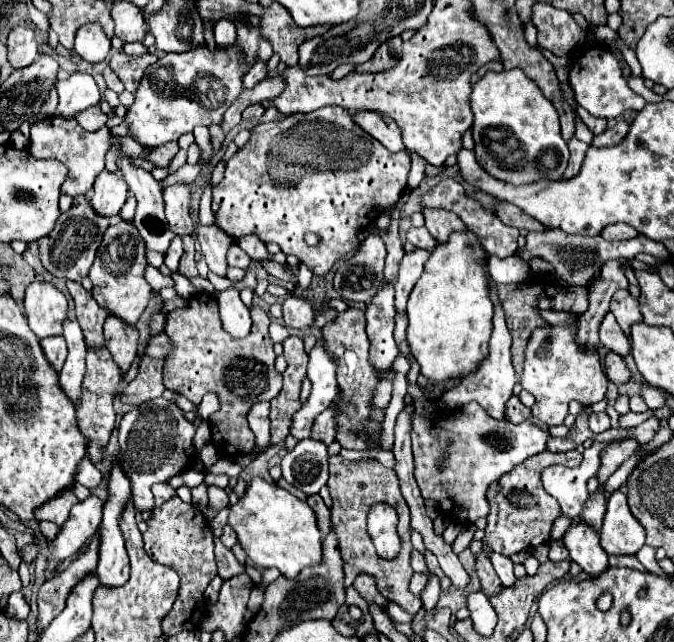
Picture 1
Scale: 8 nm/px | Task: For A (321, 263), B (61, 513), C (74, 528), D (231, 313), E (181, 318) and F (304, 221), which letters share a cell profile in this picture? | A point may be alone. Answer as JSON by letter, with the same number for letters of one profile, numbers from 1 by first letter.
{"A":1,"B":2,"C":3,"D":4,"E":5,"F":1}

